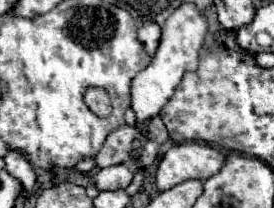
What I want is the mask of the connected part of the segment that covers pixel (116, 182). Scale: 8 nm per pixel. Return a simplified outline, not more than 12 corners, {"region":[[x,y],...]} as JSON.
{"region":[[124,164],[102,168],[94,176],[98,190],[118,190],[134,174]]}

